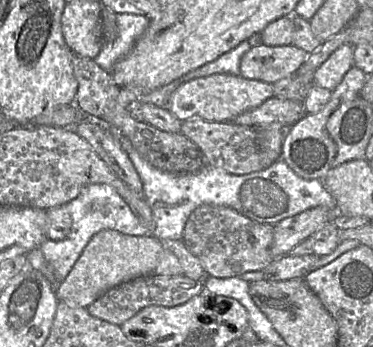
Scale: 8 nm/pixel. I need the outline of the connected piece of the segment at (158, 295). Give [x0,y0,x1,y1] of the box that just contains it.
[87,274,204,326]

